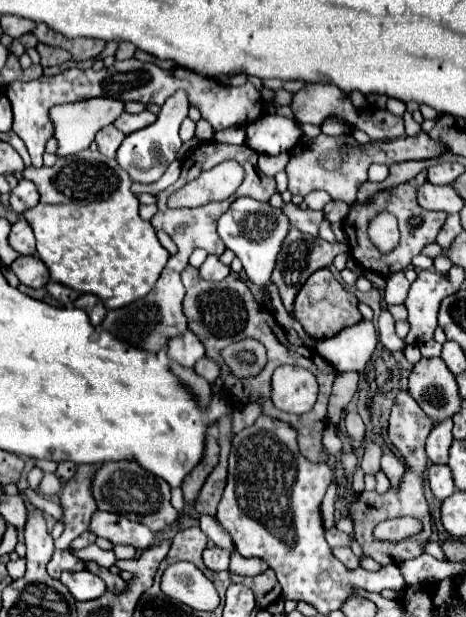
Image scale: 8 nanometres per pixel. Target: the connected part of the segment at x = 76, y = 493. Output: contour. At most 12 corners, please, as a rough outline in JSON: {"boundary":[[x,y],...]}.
{"boundary":[[82,465],[62,487],[64,533],[56,549],[88,531],[96,511],[90,493],[100,465]]}

